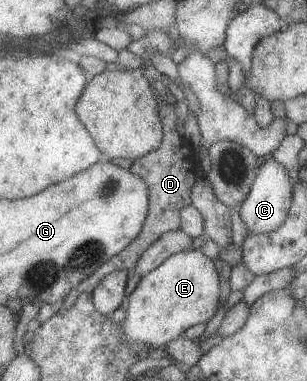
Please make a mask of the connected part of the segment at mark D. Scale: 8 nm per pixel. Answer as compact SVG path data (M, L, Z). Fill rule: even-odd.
M160 100L159 114L163 123L163 140L160 147L156 151L137 159L132 165L132 171L146 182L149 193L149 208L143 228L138 237L126 249L117 253L112 259L106 261L100 269L92 273L90 277L82 280L72 288L72 291L63 299L60 309L62 312L68 312L69 309L72 309L81 293L92 293L109 273L124 270L130 275L134 274L135 265L145 249L150 247L163 233L180 228L180 210L183 207L192 205L191 191L197 179L195 174L198 170L198 160L194 155L193 144L176 130L176 124L180 119L177 113L176 100L172 105Z

